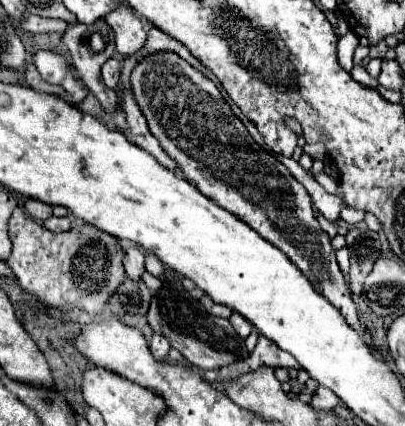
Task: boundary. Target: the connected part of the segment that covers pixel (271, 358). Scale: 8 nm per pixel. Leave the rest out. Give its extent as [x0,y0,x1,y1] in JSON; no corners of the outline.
[231,335,302,377]

